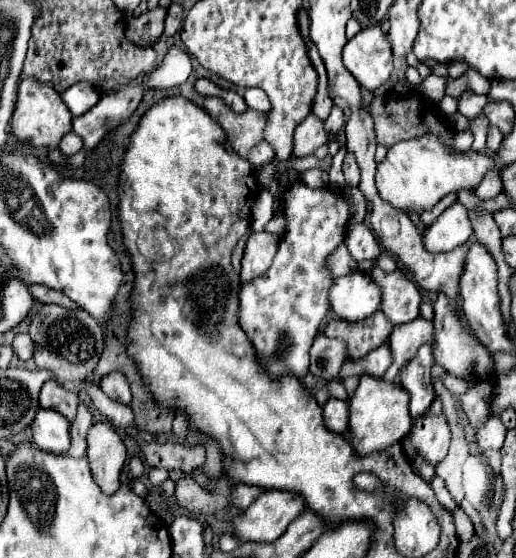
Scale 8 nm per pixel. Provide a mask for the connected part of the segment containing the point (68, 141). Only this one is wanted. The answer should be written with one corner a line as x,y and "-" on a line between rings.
68,133
68,135
62,137
58,149
60,149
66,157
70,157
70,155
74,155
74,153
78,153
78,151
82,149
82,141
80,141
80,137
76,137
76,133

